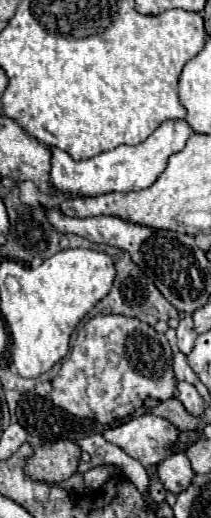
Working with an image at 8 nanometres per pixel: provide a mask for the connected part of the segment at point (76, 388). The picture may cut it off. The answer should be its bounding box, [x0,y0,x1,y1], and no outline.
[51,316,177,426]

